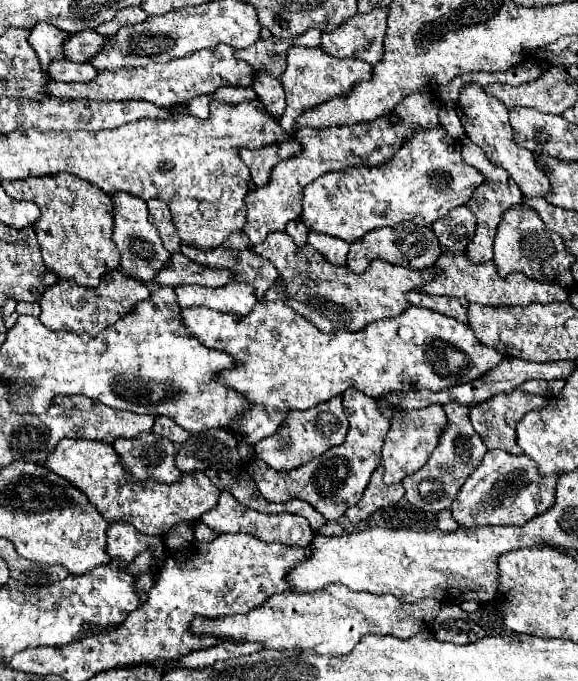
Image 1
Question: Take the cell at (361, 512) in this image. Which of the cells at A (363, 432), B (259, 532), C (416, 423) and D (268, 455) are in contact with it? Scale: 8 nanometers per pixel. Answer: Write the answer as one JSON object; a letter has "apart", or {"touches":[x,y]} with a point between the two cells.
{"A":{"touches":[363,491]},"B":"apart","C":{"touches":[384,482]},"D":"apart"}

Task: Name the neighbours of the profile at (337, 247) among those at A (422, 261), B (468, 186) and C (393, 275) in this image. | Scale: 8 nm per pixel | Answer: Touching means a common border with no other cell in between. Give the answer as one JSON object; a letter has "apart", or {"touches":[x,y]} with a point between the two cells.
{"A":{"touches":[347,254]},"B":{"touches":[331,235]},"C":{"touches":[323,255]}}

